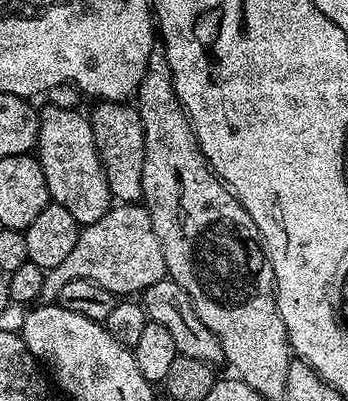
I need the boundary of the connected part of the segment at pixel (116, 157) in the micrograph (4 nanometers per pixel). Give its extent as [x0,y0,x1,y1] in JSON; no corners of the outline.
[88,100,143,202]

